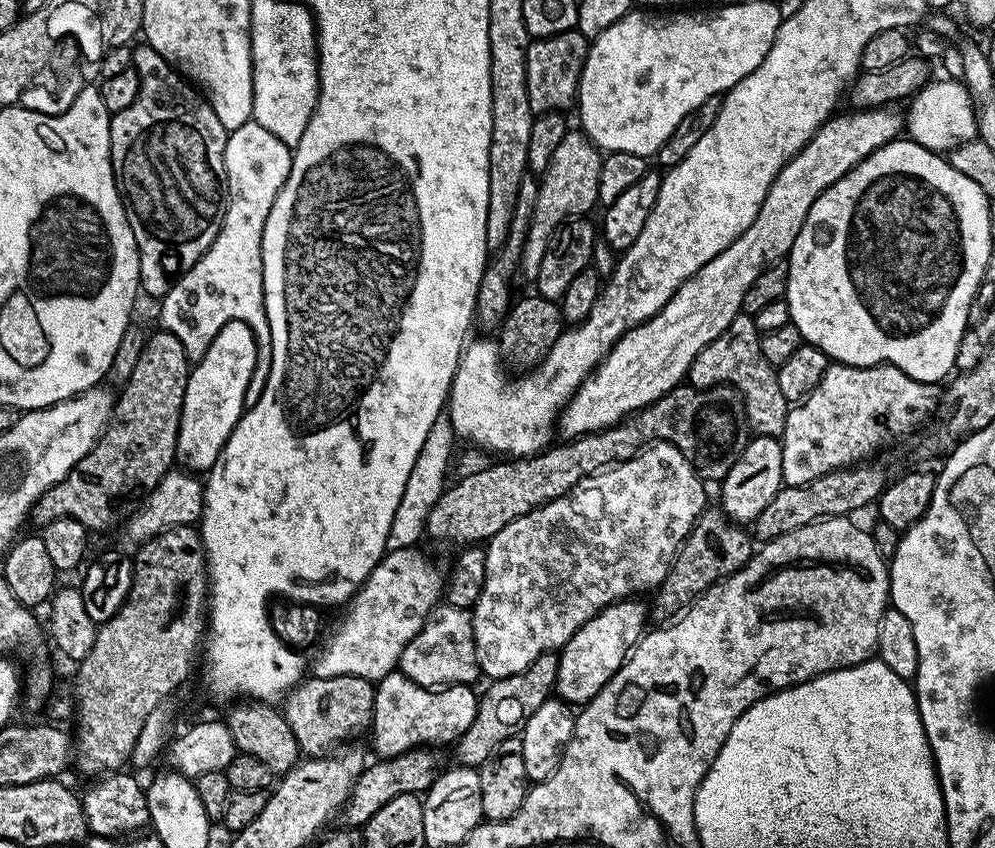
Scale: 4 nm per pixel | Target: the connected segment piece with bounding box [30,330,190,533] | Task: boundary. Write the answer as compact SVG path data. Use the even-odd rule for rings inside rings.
M163 330L153 331L148 337L146 346L138 358L138 366L128 375L123 385L124 393L114 400L112 416L108 419L108 427L104 429L100 439L88 451L86 458L77 462L76 468L64 479L53 486L32 507L31 523L43 526L63 516L74 518L85 524L93 533L103 528L112 528L123 521L133 511L131 500L147 497L162 482L162 478L173 467L177 459L176 443L182 418L182 402L186 398L186 382L190 371L190 361L182 342L174 334Z

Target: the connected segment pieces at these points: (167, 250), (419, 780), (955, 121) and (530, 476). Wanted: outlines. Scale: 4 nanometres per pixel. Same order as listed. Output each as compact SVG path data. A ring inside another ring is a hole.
M140 42L132 48L132 63L138 69L138 91L132 104L115 113L110 122L112 173L130 230L134 230L140 292L163 298L180 276L206 254L224 225L224 151L229 132L218 122L218 114L214 114L207 99L191 83L182 83L180 73L170 70L170 65L148 43Z
M431 747L412 748L409 752L403 752L397 756L377 759L377 764L372 764L364 773L355 777L352 792L348 795L342 809L343 823L347 827L359 829L368 823L368 820L374 816L386 804L390 798L398 798L402 794L411 796L423 794L432 787L436 781L438 773L441 771L439 751Z
M929 82L911 97L906 112L906 132L916 143L937 154L947 154L968 140L977 139L977 109L965 85L960 82Z
M677 386L670 389L662 398L658 398L647 408L632 413L619 420L614 426L604 428L601 432L588 432L585 436L569 439L568 444L560 444L557 448L541 450L533 455L513 459L513 464L489 463L486 470L478 470L469 476L459 477L455 482L445 487L441 497L434 502L427 519L427 535L436 540L453 540L459 546L472 546L477 542L491 540L502 526L510 526L514 518L522 518L535 508L541 508L552 500L569 495L573 490L581 487L589 478L603 473L614 464L621 464L638 455L645 446L653 442L673 444L683 456L692 461L692 467L700 473L705 481L723 481L724 475L738 462L750 439L748 415L744 409L744 399L737 388L731 386L717 386L714 388L694 388L691 386Z

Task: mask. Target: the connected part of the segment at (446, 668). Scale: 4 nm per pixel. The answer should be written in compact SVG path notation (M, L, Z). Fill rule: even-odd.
M447 602L433 608L422 630L418 630L406 650L402 650L398 668L406 678L423 688L442 688L446 684L475 685L482 673L476 660L471 611Z

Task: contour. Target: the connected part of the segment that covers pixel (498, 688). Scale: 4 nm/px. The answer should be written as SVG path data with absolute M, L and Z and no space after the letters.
M547 652L538 657L526 670L501 680L492 680L489 688L479 693L474 722L470 722L470 730L466 730L455 741L457 765L479 769L492 756L499 744L519 737L523 732L530 714L542 706L553 695L558 674L559 655Z

